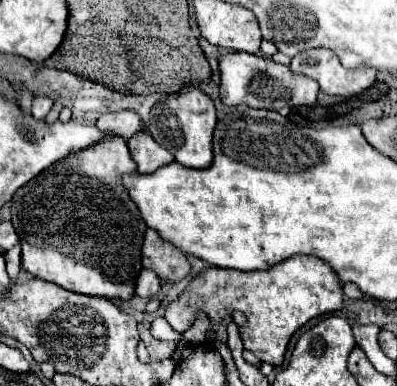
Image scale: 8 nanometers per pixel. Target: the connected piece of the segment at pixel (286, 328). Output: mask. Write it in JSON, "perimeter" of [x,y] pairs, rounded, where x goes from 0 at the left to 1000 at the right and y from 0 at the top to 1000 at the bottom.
{"perimeter":[[[743,663],[693,684],[683,699],[602,705],[537,689],[491,720],[451,777],[421,793],[416,824],[446,860],[461,865],[481,850],[496,808],[521,813],[542,834],[562,834],[577,824],[577,808],[607,803],[622,819],[622,845],[607,860],[617,902],[632,907],[657,938],[708,948],[733,870],[763,839],[773,839],[783,824],[849,808],[859,798],[864,751],[839,694],[804,668]]]}

